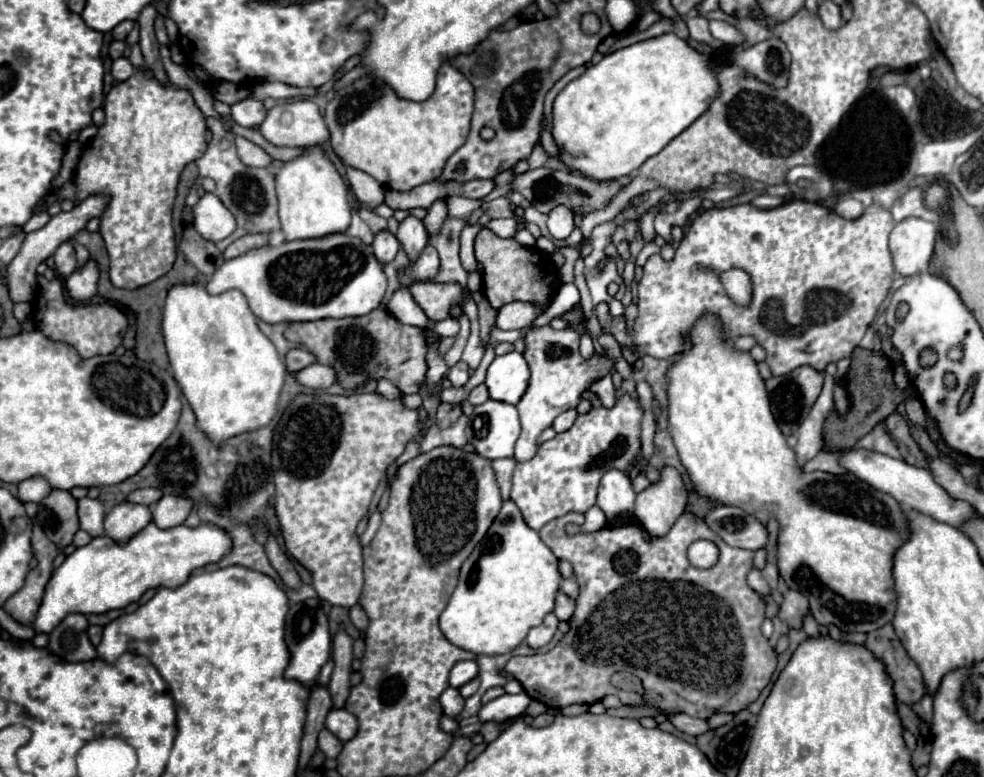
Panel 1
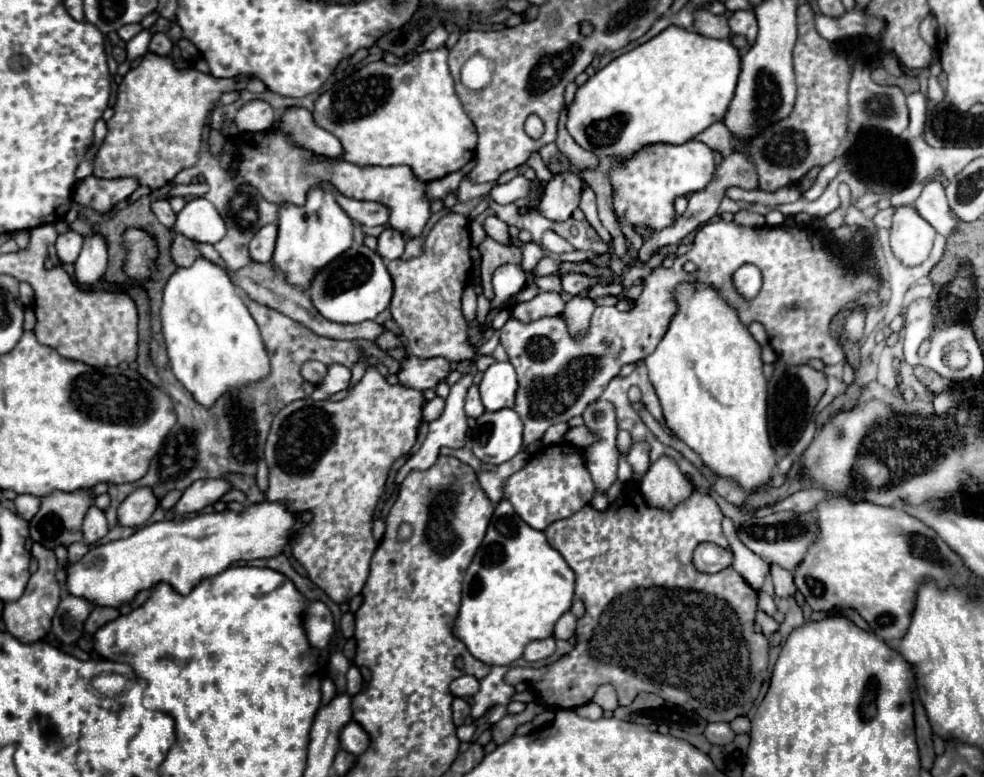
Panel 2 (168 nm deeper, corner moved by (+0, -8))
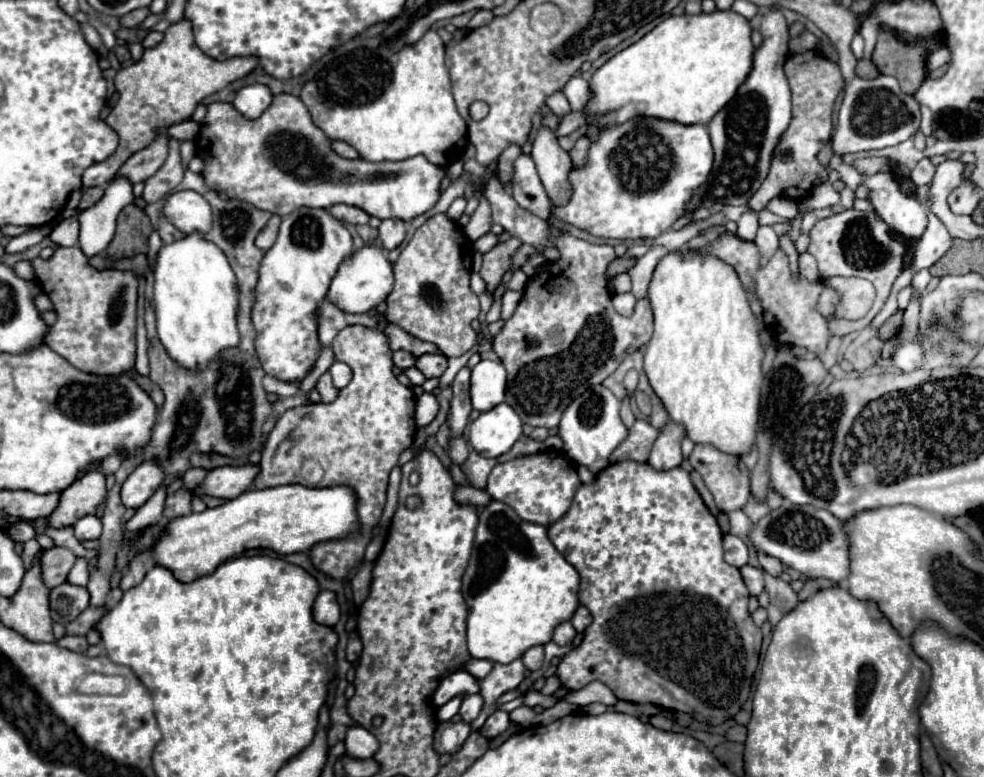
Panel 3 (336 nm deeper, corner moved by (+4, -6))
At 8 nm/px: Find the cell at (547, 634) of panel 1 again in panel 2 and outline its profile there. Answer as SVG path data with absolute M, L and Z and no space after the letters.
M546 638L546 640L536 640L536 642L530 642L524 650L524 658L528 662L536 662L536 660L544 660L548 658L556 648L556 640L554 638Z

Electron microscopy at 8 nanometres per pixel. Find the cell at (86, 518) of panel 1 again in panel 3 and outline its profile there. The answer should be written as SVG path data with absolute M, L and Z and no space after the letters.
M84 516L72 528L78 540L96 540L102 534L102 522L98 516Z

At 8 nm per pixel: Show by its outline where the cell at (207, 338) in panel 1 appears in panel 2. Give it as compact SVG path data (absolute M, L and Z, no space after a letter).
M200 256L192 266L176 268L164 286L160 316L170 368L202 406L210 408L230 388L268 376L270 360L258 326L224 266Z

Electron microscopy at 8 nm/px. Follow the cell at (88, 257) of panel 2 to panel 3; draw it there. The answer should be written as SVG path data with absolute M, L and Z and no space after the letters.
M116 178L108 184L102 200L98 204L94 204L88 210L76 212L66 208L62 212L62 216L76 216L80 222L80 250L92 258L102 254L116 230L116 216L120 214L120 210L128 204L134 202L132 196L132 184L124 178Z

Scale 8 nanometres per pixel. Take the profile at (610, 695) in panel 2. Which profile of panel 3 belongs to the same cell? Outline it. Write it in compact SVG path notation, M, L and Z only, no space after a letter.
M590 682L580 690L568 692L566 700L576 706L588 706L592 702L602 702L606 706L614 706L618 702L618 698L612 694L612 690L602 682Z

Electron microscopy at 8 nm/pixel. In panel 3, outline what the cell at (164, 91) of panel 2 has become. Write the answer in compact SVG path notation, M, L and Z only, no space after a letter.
M180 20L178 24L172 24L164 32L164 40L144 50L142 58L134 62L132 66L120 68L116 72L114 84L118 92L118 104L112 108L112 112L106 118L106 124L118 134L120 144L112 156L108 156L104 162L92 164L84 176L82 184L86 188L90 186L106 186L112 176L116 176L118 168L138 150L150 146L158 130L166 124L180 124L192 118L196 106L210 94L216 94L224 90L230 82L248 76L256 66L256 58L230 58L224 62L216 62L214 58L208 58L194 42L192 38L192 26L188 20Z

